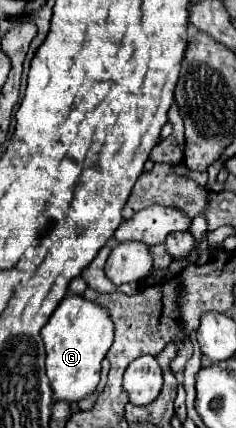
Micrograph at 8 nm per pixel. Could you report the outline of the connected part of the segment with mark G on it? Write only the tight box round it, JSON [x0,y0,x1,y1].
[41,294,113,404]

